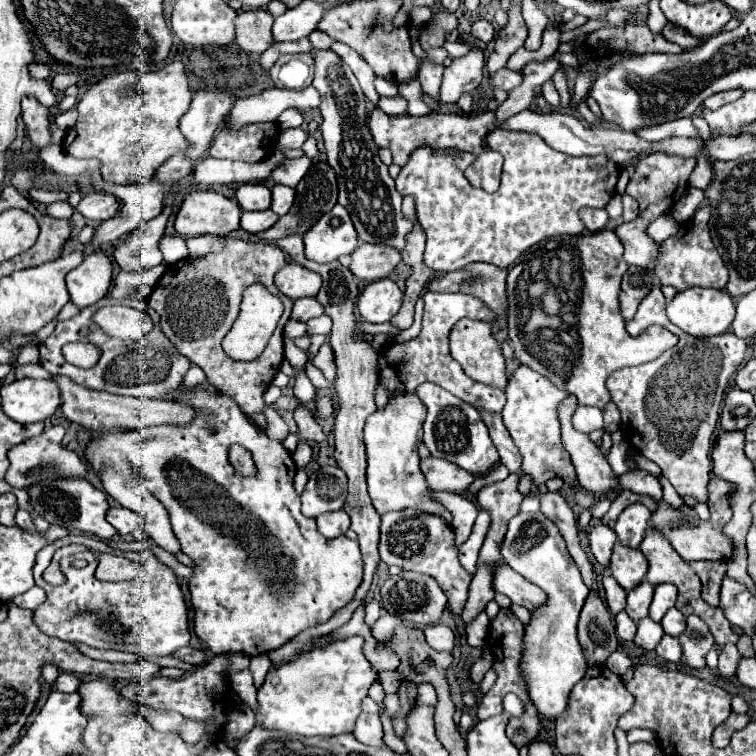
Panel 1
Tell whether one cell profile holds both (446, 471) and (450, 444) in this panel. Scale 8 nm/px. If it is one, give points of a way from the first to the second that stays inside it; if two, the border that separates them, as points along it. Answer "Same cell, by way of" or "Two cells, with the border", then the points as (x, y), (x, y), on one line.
Two cells, with the border (432, 455), (434, 458), (453, 462), (477, 477)

